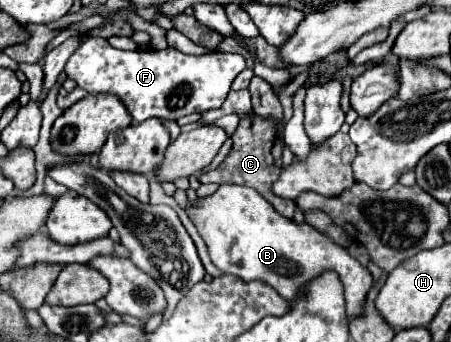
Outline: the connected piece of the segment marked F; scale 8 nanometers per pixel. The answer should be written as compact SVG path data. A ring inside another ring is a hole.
M87 39L83 45L79 45L77 53L73 53L65 65L65 75L73 79L79 87L83 87L87 93L115 93L131 113L131 117L141 123L149 117L159 117L167 121L177 121L179 117L191 115L191 113L205 113L209 109L217 109L223 105L229 87L233 79L245 69L245 59L241 55L233 53L217 53L213 51L211 55L185 55L177 53L177 49L167 47L165 51L157 49L137 49L137 51L119 51L113 49L105 39Z

